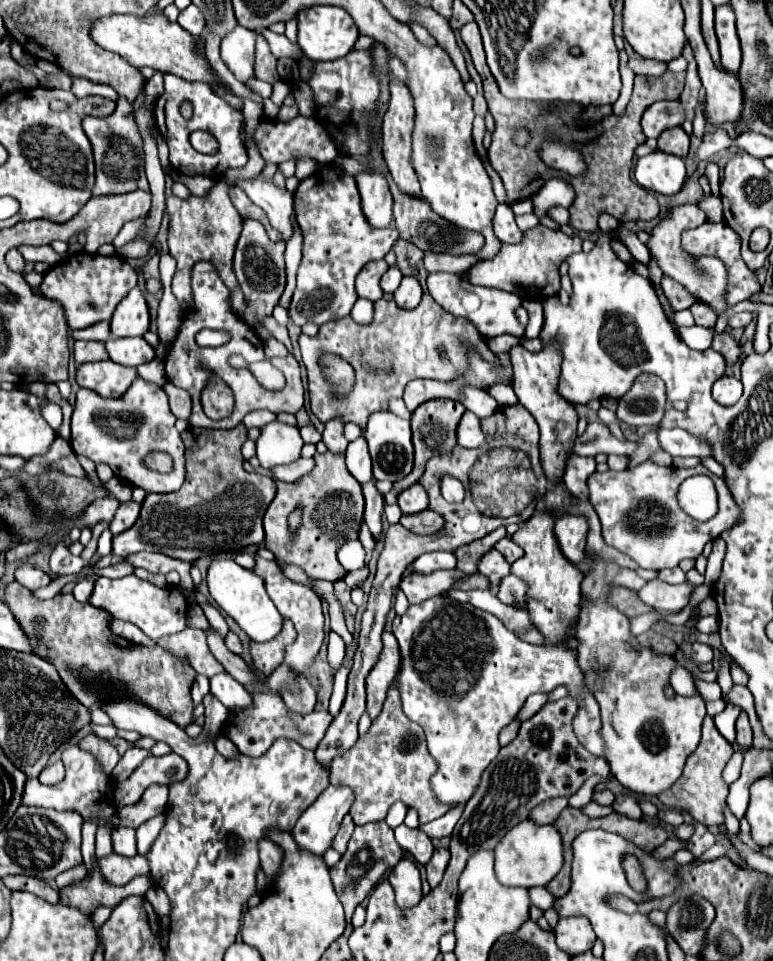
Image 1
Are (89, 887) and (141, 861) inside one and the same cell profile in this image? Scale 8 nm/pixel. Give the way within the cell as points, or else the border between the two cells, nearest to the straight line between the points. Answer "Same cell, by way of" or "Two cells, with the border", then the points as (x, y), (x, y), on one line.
Two cells, with the border (98, 859), (100, 870), (106, 877), (106, 880), (110, 881), (110, 884), (123, 886), (135, 877), (149, 875)

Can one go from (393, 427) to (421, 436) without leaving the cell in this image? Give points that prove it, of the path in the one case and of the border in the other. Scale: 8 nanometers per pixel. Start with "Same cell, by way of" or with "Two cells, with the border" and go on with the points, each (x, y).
Two cells, with the border (394, 483), (405, 479), (405, 477), (409, 476), (410, 472), (413, 471), (415, 450), (412, 442), (410, 420)

